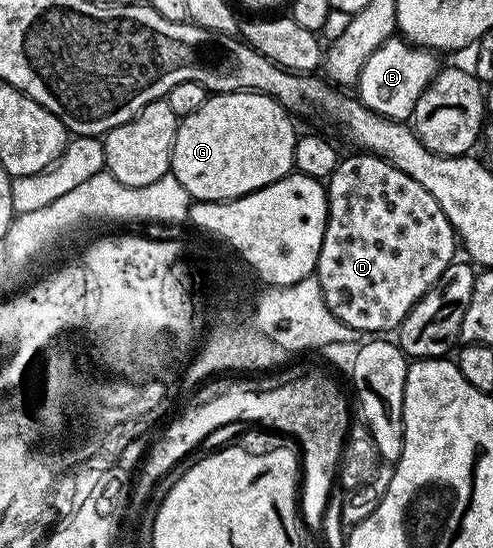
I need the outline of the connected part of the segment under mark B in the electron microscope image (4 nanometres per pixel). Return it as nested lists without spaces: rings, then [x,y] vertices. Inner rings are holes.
[[[402,37],[385,40],[379,48],[370,53],[359,73],[359,79],[354,83],[354,90],[359,90],[359,102],[373,109],[373,113],[378,115],[400,121],[410,120],[415,114],[415,106],[421,93],[425,93],[432,77],[441,70],[441,63],[435,59],[438,59],[436,52],[426,47],[417,47]]]

